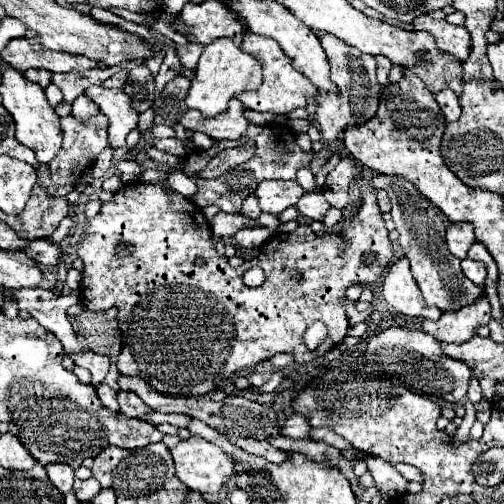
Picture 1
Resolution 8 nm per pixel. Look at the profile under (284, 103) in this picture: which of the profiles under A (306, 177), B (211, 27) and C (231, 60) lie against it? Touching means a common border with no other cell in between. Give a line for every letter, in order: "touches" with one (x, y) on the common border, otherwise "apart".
A: apart
B: touches (242, 37)
C: touches (259, 67)

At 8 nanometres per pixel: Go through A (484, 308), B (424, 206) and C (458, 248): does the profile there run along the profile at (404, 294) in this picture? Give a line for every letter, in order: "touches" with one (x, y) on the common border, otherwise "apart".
A: touches (433, 319)
B: touches (418, 286)
C: apart

